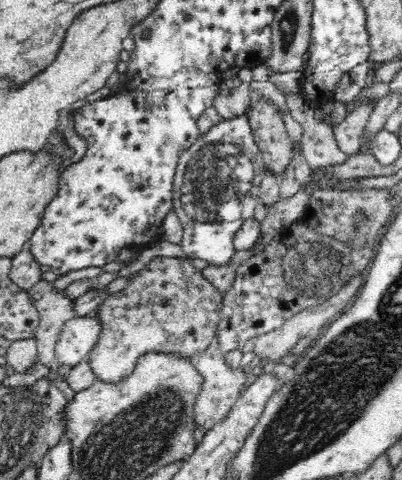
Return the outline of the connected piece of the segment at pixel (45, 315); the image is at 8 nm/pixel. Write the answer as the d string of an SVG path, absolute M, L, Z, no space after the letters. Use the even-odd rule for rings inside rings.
M40 279L35 285L32 285L28 289L28 295L30 295L32 305L38 309L39 316L38 331L35 335L36 358L38 361L40 360L42 364L50 367L52 372L56 372L60 364L59 360L55 357L55 344L60 337L64 323L76 316L76 311L74 311L74 300L66 295L66 289L58 291L56 288L52 287L51 282L44 279Z

